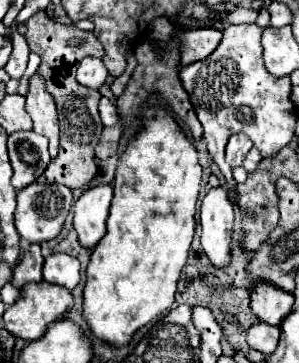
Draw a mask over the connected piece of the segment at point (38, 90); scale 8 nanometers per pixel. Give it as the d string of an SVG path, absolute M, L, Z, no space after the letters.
M33 76L29 82L27 94L27 112L33 120L33 132L43 134L49 138L49 154L51 158L59 152L59 120L53 96L45 90L45 80L41 76Z

